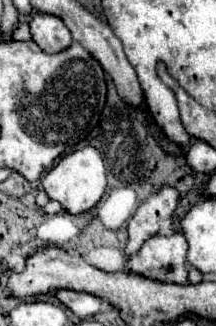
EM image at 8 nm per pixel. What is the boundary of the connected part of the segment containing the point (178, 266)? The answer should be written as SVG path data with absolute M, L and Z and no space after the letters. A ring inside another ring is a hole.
M173 232L171 236L151 236L139 248L139 252L131 254L125 262L129 272L137 272L139 276L149 276L149 280L161 280L171 284L185 284L187 256L187 240L181 232Z

